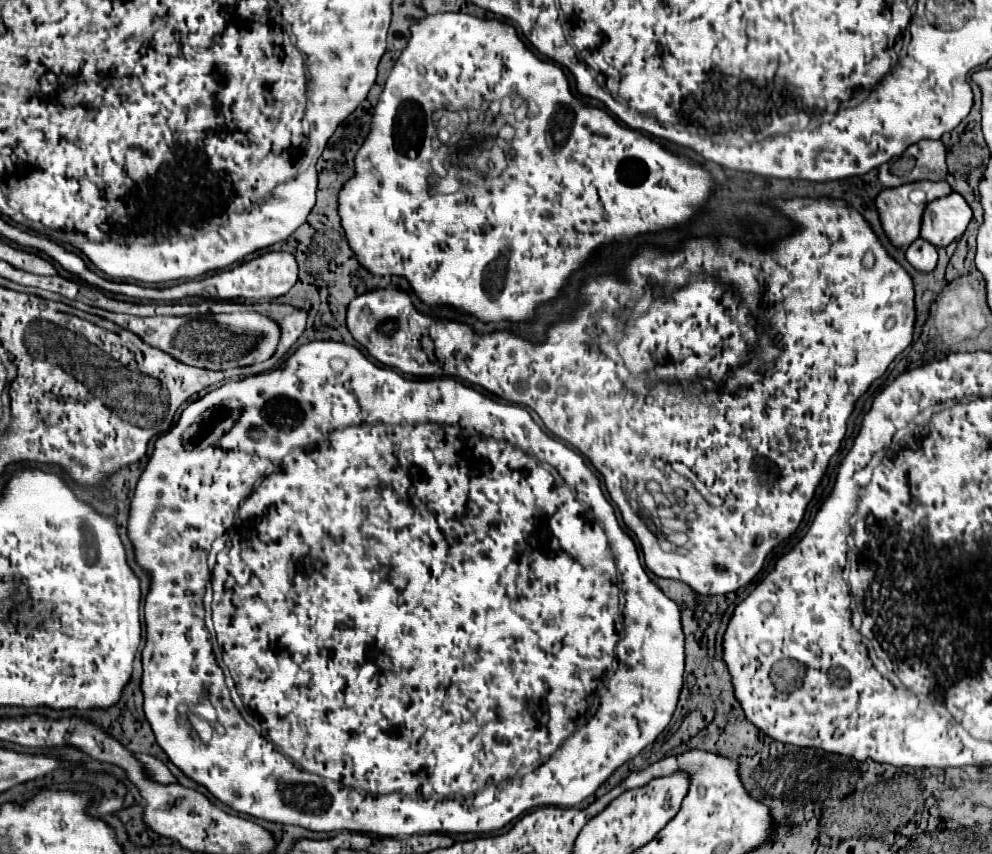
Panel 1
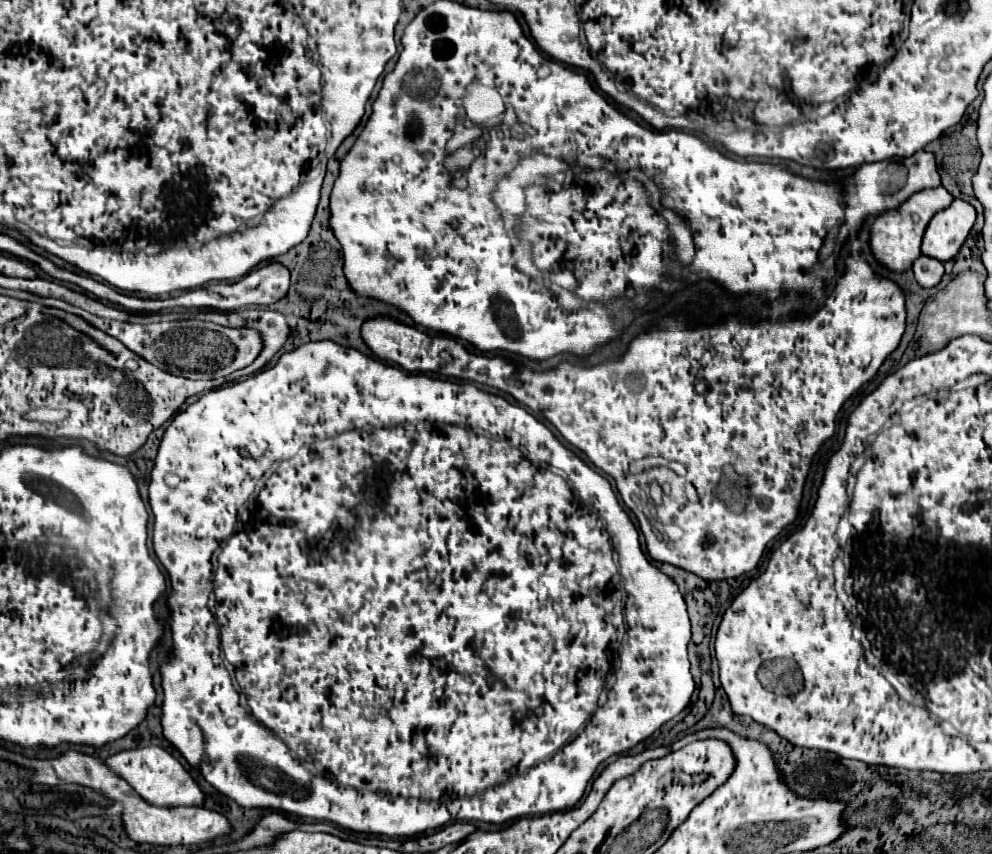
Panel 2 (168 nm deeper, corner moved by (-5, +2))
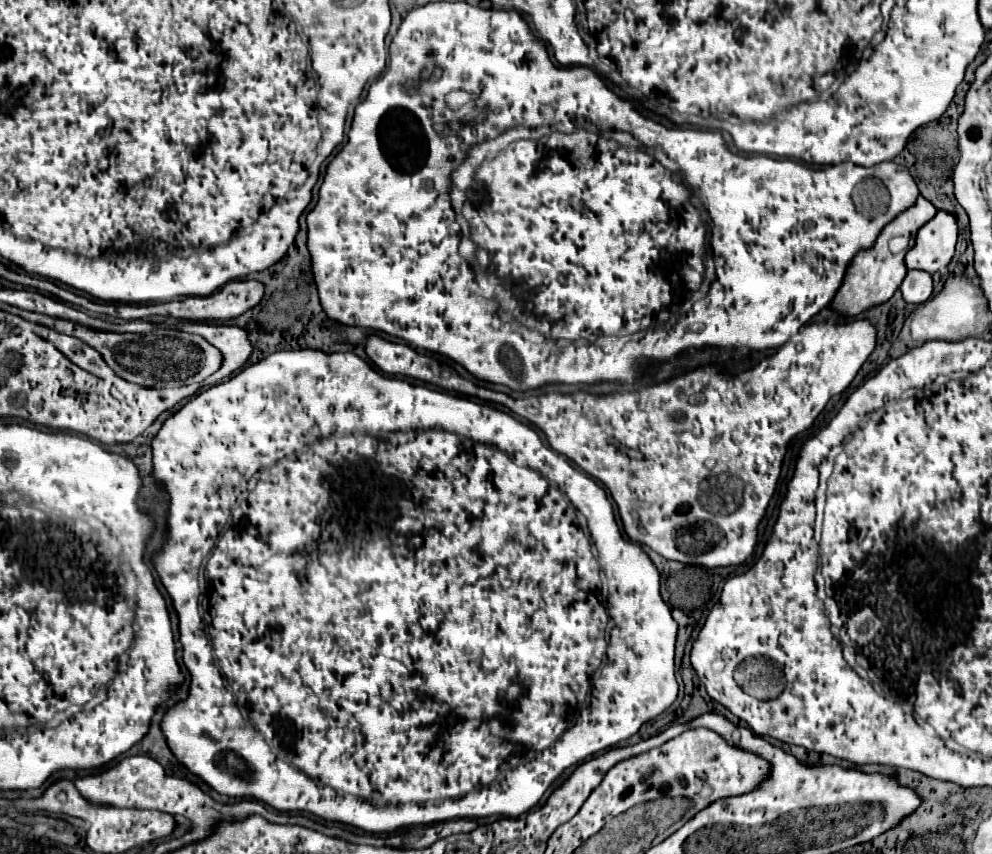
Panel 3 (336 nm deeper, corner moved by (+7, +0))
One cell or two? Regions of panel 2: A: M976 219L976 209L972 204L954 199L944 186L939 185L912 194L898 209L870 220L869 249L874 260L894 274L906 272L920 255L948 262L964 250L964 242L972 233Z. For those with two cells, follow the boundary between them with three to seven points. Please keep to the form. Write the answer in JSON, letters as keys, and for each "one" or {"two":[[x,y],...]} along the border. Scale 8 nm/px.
{"A":{"two":[[954,199],[928,222],[920,242],[921,254]]}}

